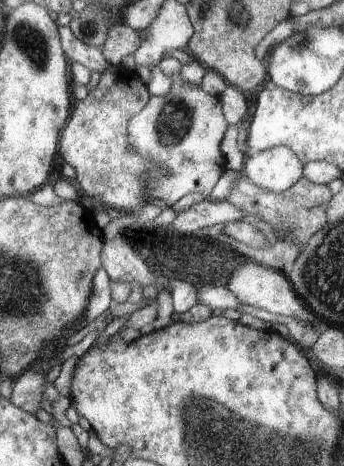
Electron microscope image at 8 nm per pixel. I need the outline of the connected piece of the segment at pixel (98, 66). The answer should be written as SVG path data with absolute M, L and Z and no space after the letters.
M61 26L59 36L61 36L61 46L65 48L65 56L69 56L71 62L77 62L77 64L85 66L89 72L97 72L97 74L103 74L111 68L109 60L101 52L101 48L93 48L93 46L87 46L85 42L81 42L71 32L69 26Z

